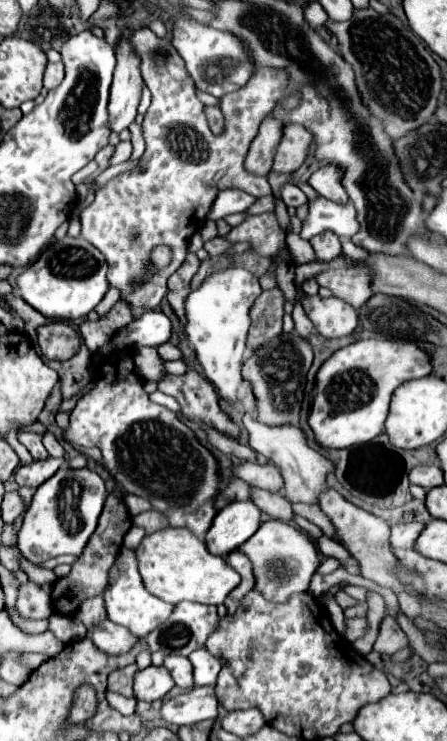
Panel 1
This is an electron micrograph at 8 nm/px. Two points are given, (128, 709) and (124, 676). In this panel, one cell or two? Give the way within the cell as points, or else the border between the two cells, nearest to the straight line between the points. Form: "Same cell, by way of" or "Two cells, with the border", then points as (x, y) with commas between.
Two cells, with the border (107, 690), (113, 691), (114, 693), (119, 693), (124, 697), (131, 698), (133, 696)

